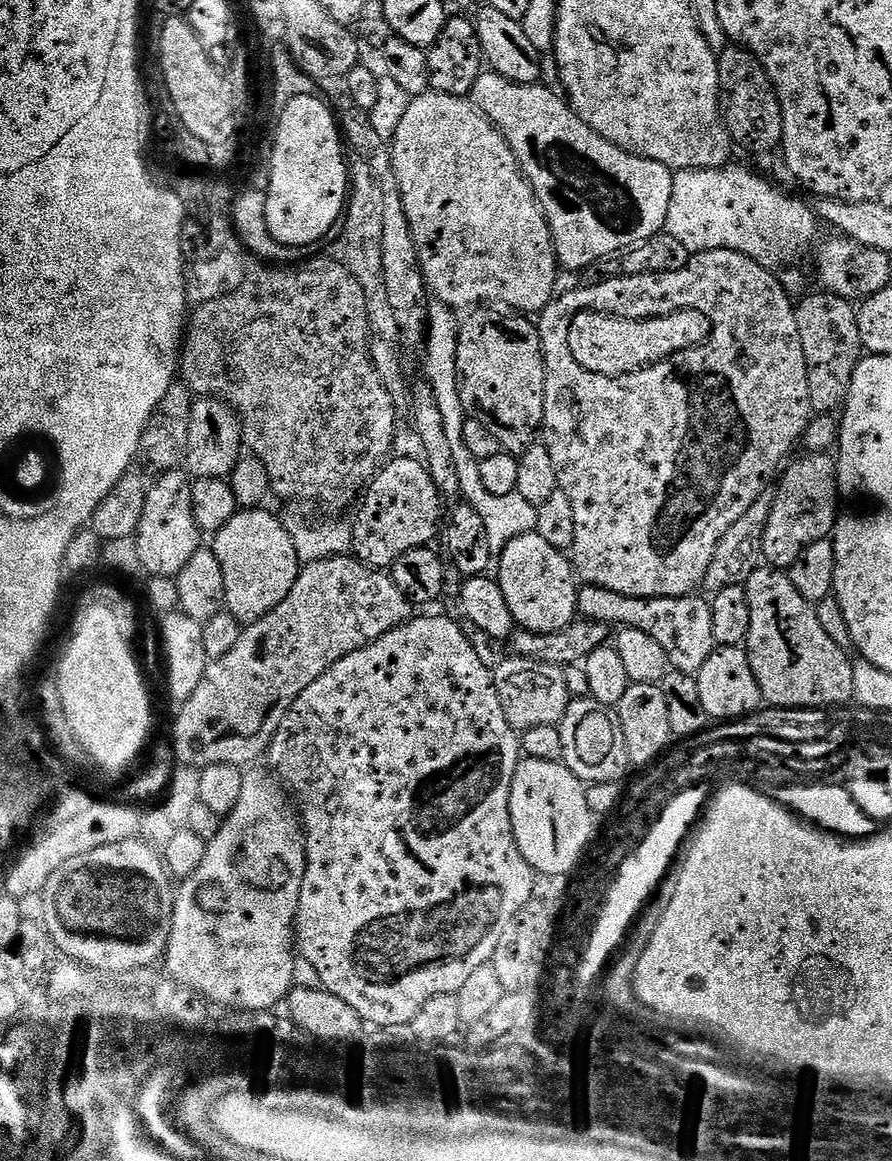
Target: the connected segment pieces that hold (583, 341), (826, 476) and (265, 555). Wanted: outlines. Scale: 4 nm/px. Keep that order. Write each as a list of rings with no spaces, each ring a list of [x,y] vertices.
[[[677,308],[647,317],[621,316],[613,312],[575,311],[567,321],[565,336],[571,356],[583,369],[594,373],[613,375],[624,367],[636,368],[650,365],[665,356],[683,351],[692,340],[704,336],[704,320],[696,308]]]
[[[828,452],[803,454],[784,472],[776,497],[770,500],[768,520],[758,541],[759,551],[769,565],[790,566],[800,551],[814,540],[825,539],[835,529],[838,515],[836,461]]]
[[[240,510],[229,516],[214,533],[216,541],[210,544],[210,551],[216,555],[217,566],[220,568],[222,604],[223,600],[225,604],[223,607],[233,617],[251,617],[269,603],[268,595],[279,586],[288,563],[291,562],[292,556],[294,557],[294,545],[289,529],[284,529],[268,512]]]

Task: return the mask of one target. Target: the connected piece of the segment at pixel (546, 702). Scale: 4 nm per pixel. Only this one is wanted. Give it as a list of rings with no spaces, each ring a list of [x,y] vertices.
[[[515,654],[509,657],[509,660],[504,660],[500,665],[492,668],[492,681],[498,694],[498,702],[502,702],[502,710],[506,714],[508,723],[516,730],[525,730],[543,724],[559,725],[560,719],[568,708],[570,693],[568,693],[568,684],[564,681],[563,674],[556,669],[557,665],[547,660],[534,660]]]

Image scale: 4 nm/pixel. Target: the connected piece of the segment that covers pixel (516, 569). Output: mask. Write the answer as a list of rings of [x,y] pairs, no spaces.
[[[534,530],[520,533],[499,549],[500,569],[494,572],[510,606],[513,621],[526,632],[556,632],[577,619],[572,561]]]

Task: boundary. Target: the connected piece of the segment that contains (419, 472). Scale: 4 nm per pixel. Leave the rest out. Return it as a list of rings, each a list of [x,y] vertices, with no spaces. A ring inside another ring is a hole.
[[[400,456],[392,460],[368,485],[352,512],[350,548],[359,559],[376,562],[379,556],[391,558],[406,549],[427,545],[442,516],[442,497],[418,459]],[[437,519],[437,520],[436,520]],[[353,548],[353,549],[352,549]]]

